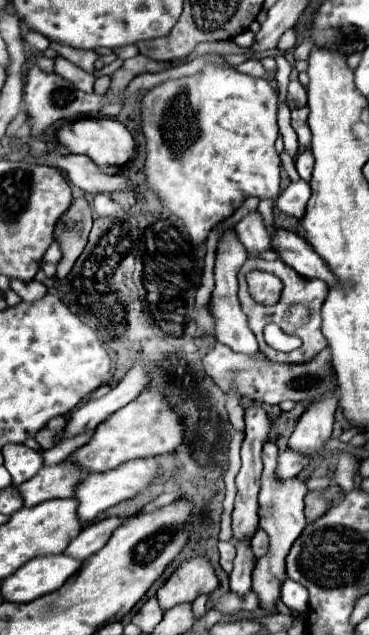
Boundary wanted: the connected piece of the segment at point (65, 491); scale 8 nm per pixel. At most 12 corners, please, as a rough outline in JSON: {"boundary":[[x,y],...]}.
{"boundary":[[72,463],[42,467],[18,487],[26,507],[72,497],[88,471]]}

